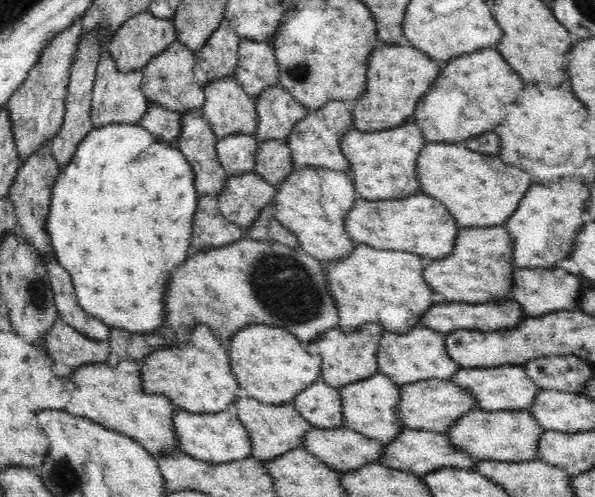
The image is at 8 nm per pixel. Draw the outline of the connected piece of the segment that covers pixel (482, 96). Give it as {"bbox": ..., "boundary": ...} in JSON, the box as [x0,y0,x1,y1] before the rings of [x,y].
{"bbox":[414,48,523,144],"boundary":[[[484,48],[463,56],[453,57],[453,60],[449,60],[442,66],[441,72],[428,91],[417,101],[414,108],[414,122],[422,130],[426,141],[459,144],[462,140],[493,131],[506,117],[504,108],[514,103],[517,92],[523,86],[523,80],[517,76],[513,68],[509,67],[496,48]]]}

